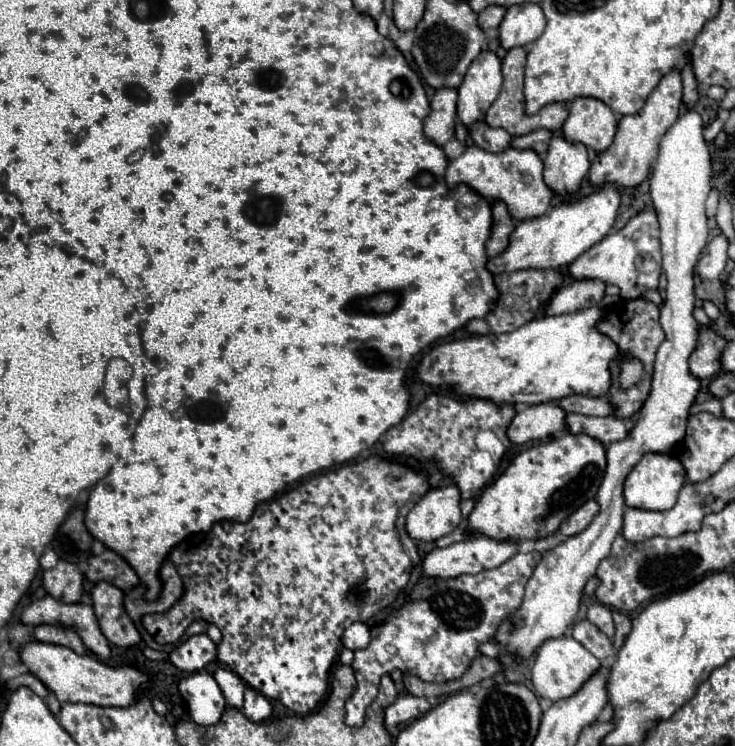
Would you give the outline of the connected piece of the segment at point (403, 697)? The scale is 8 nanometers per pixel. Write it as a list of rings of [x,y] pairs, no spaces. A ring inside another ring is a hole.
[[[404,692],[398,696],[394,704],[390,704],[384,712],[384,724],[386,728],[416,720],[418,716],[422,716],[424,712],[430,710],[430,702],[426,698],[416,698],[408,692]]]

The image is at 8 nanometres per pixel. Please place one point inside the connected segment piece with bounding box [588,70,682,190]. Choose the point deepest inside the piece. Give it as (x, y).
(627, 162)

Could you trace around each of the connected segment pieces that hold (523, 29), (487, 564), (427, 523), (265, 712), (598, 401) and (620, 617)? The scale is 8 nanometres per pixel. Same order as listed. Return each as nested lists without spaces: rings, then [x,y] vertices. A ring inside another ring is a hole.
[[[538,4],[510,6],[500,24],[500,46],[504,50],[532,44],[546,26],[546,18]]]
[[[474,536],[468,540],[456,542],[452,546],[446,546],[446,548],[434,548],[422,562],[422,574],[424,576],[442,576],[444,580],[462,576],[462,574],[478,574],[482,570],[504,564],[508,558],[512,558],[516,554],[516,550],[518,550],[518,544],[514,544],[514,542],[496,542],[486,536]]]
[[[448,484],[430,490],[410,510],[406,518],[406,530],[414,540],[436,540],[462,526],[464,518],[460,512],[460,488]]]
[[[246,688],[246,692],[244,692],[244,714],[246,714],[246,718],[250,718],[254,722],[262,722],[272,714],[272,706],[270,706],[268,698],[262,696],[258,690]]]
[[[566,396],[558,400],[558,406],[564,412],[584,414],[584,416],[610,416],[612,406],[606,398],[590,398],[590,396]]]
[[[614,610],[614,622],[616,622],[614,646],[620,648],[620,646],[624,644],[624,638],[628,636],[628,632],[630,632],[630,628],[632,628],[632,622],[630,622],[630,618],[628,618],[624,612],[620,612],[620,610]]]

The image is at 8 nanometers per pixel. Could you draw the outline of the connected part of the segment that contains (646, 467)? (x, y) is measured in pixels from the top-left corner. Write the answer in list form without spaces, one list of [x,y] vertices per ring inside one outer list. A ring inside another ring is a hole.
[[[648,452],[642,460],[632,468],[624,482],[624,500],[626,506],[644,508],[644,510],[668,510],[676,504],[678,492],[686,482],[686,470],[676,456]]]

